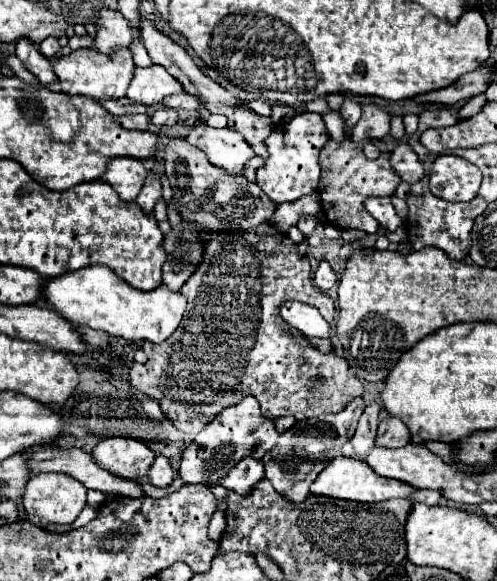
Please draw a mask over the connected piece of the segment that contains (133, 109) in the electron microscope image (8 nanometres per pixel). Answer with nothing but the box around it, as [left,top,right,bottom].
[102,97,148,117]

